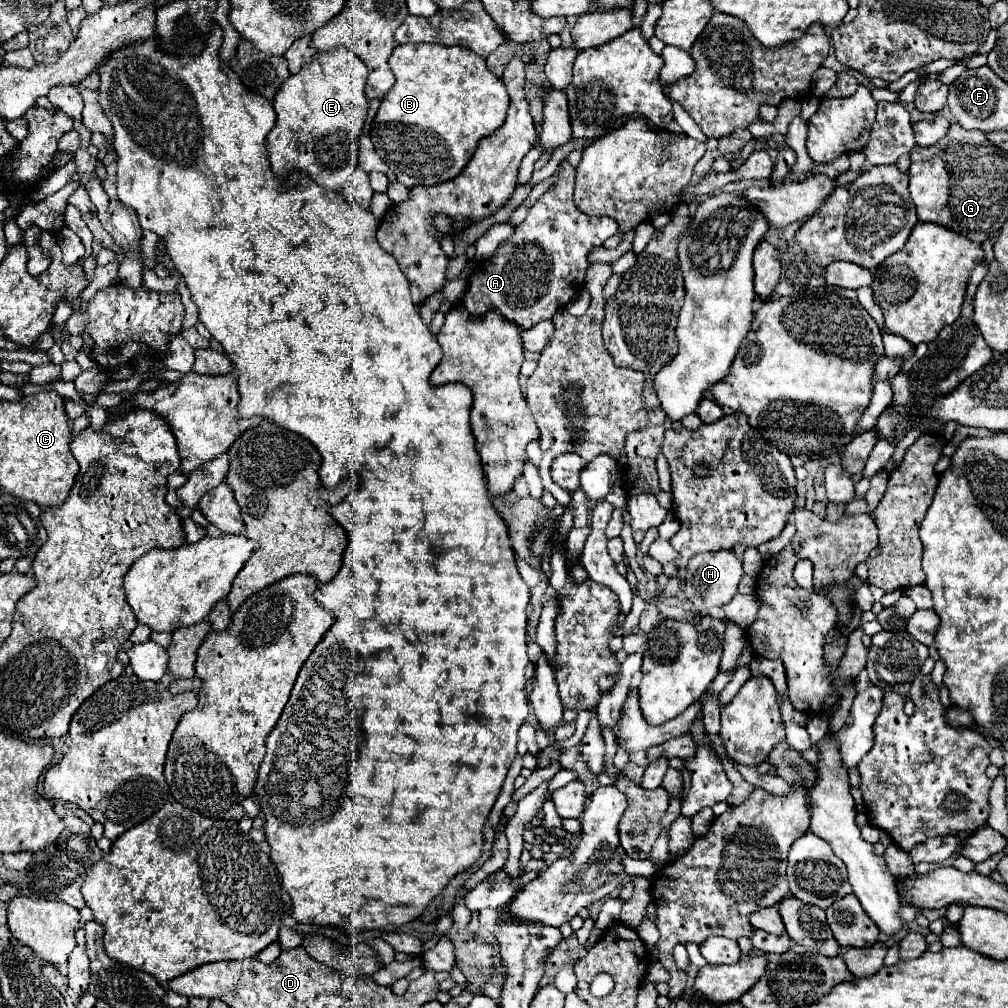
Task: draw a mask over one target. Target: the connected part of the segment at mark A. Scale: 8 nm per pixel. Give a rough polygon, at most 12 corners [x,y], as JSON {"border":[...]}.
{"border":[[576,170],[470,276],[472,316],[524,328],[582,292],[618,220],[580,212]]}

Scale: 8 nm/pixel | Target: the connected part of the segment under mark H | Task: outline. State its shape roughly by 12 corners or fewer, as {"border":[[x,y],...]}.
{"border":[[734,552],[696,554],[684,576],[694,610],[738,594],[742,562]]}

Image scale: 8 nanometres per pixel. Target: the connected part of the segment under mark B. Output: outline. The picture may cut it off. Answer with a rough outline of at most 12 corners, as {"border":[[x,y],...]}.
{"border":[[398,44],[370,132],[406,188],[456,178],[508,94],[460,46]]}

